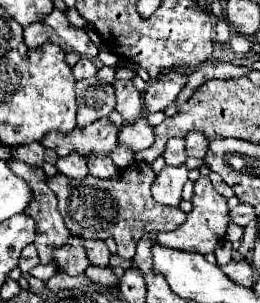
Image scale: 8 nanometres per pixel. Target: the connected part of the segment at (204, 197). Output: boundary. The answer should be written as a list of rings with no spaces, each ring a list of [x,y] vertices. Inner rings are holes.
[[[201,176],[195,182],[195,194],[193,194],[193,210],[187,214],[185,224],[175,230],[175,232],[161,232],[157,234],[157,242],[169,248],[177,248],[177,250],[187,250],[187,252],[199,252],[199,254],[207,254],[213,252],[217,248],[217,244],[223,240],[227,224],[229,224],[229,206],[227,206],[227,198],[223,198],[221,194],[215,192],[211,180],[207,176]]]

